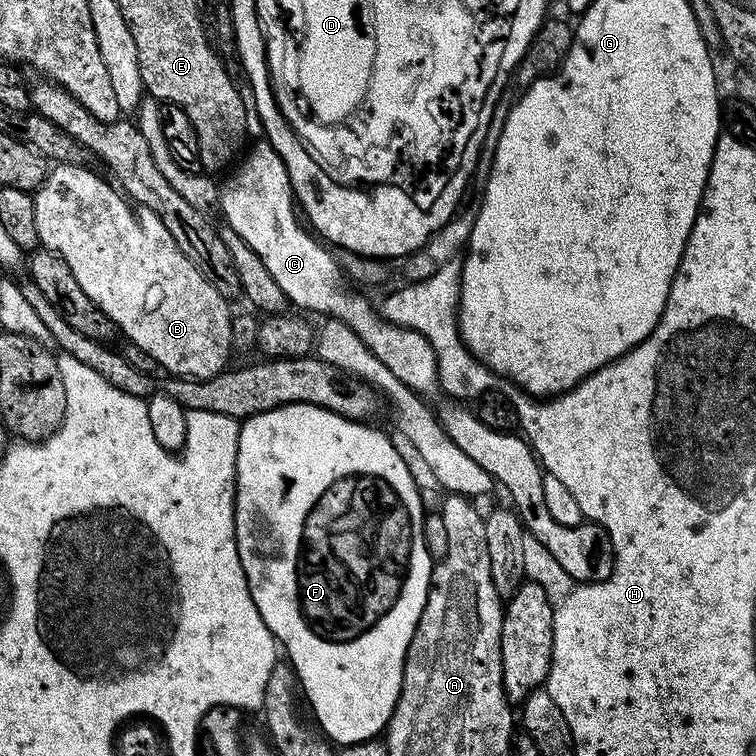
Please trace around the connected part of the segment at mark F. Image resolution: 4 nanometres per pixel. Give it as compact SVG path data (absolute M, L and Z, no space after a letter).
M281 404L280 407L270 409L268 412L258 413L256 416L250 416L240 424L240 441L238 442L238 458L236 459L236 509L234 510L234 526L236 527L236 545L238 546L238 558L242 562L242 570L248 579L250 586L250 594L254 598L254 606L258 606L258 614L262 614L262 622L266 622L266 626L272 631L276 637L277 645L281 649L288 651L286 656L287 663L292 665L292 669L296 672L299 691L308 699L308 704L312 707L312 712L316 715L316 720L320 723L319 731L333 745L343 746L345 744L357 744L363 740L370 740L379 737L381 733L388 727L388 719L392 717L394 706L400 697L400 687L402 686L402 678L404 677L404 659L408 653L410 646L410 638L414 638L414 630L418 626L418 618L422 618L422 610L426 606L426 598L428 597L428 588L432 584L432 569L434 562L430 558L430 554L426 550L426 542L424 541L424 517L426 515L426 507L420 501L420 492L416 489L416 480L412 477L412 472L408 469L406 461L400 457L398 449L392 445L392 440L388 436L383 436L376 428L371 428L371 423L361 422L359 420L348 420L344 416L339 416L329 409L320 408L317 405L310 404Z

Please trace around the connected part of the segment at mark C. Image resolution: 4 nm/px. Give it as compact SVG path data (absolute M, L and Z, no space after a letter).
M256 142L252 145L254 145L252 149L251 147L247 149L248 157L246 152L243 159L235 165L236 173L228 180L229 188L220 192L220 211L224 221L238 234L238 238L246 242L246 246L250 246L250 250L254 250L254 254L258 254L258 258L262 258L262 266L266 266L270 278L274 278L274 282L282 286L282 294L289 305L297 304L298 307L309 308L312 312L325 312L325 317L340 320L346 326L350 326L350 330L354 330L354 334L362 338L362 342L372 351L374 358L378 358L378 362L382 362L386 370L394 374L394 378L401 380L406 387L421 397L428 398L432 391L435 393L440 379L436 369L434 346L430 346L430 342L426 342L422 334L409 328L400 328L384 319L377 309L376 312L372 309L371 302L362 293L355 292L360 290L350 286L344 270L334 260L331 251L303 223L300 225L296 221L298 208L294 203L292 183L282 158L278 158L278 154L274 154L274 150L266 142Z

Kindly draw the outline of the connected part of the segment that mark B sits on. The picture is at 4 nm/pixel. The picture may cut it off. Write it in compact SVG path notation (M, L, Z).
M56 164L53 169L53 172L51 169L45 175L44 181L40 183L40 187L34 193L34 222L38 222L38 238L41 245L52 252L57 252L64 259L66 266L70 266L70 274L74 274L74 278L78 278L78 286L82 286L82 290L86 290L86 294L90 294L90 298L94 298L96 305L114 321L117 329L123 335L125 332L124 336L129 341L136 343L139 348L150 354L150 357L156 360L161 369L165 368L165 373L186 374L189 380L208 380L227 369L230 364L228 355L233 355L234 352L230 334L233 309L228 309L229 301L222 294L218 294L218 290L214 290L214 286L202 275L198 266L194 266L194 262L190 262L190 258L186 258L186 254L182 254L182 250L178 250L178 242L174 242L170 230L166 230L166 226L162 226L162 218L158 218L158 214L145 208L133 207L107 179L104 181L99 176L101 174L99 171L91 168L79 168L76 164Z

